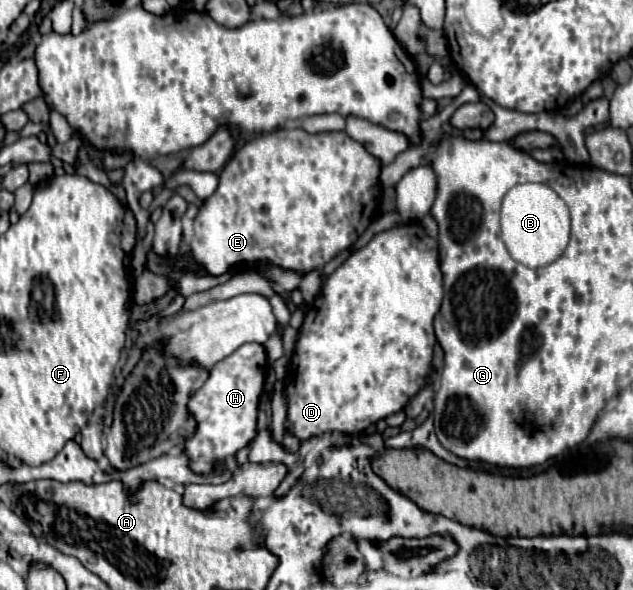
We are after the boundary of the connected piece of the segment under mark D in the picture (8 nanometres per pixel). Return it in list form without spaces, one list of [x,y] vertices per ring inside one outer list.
[[[396,225],[370,239],[324,279],[322,293],[306,309],[296,351],[290,361],[290,375],[284,379],[288,399],[286,425],[298,439],[324,431],[362,433],[378,419],[384,419],[408,405],[426,385],[432,369],[434,315],[442,303],[442,271],[438,263],[438,241],[422,225]]]

